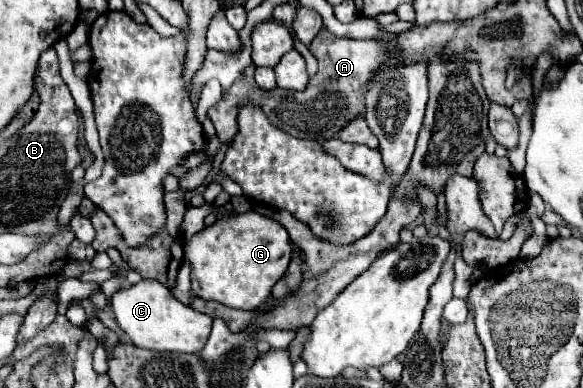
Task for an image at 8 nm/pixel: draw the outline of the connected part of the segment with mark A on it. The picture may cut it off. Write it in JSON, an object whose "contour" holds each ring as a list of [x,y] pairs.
{"contour":[[[321,29],[309,49],[319,61],[319,71],[303,91],[279,93],[279,87],[265,91],[255,85],[255,79],[245,77],[223,93],[223,99],[207,113],[217,129],[217,139],[221,143],[229,143],[237,135],[237,113],[241,111],[243,105],[261,107],[263,113],[269,117],[269,121],[273,121],[279,129],[285,129],[285,133],[293,137],[313,139],[319,143],[325,139],[337,137],[341,125],[365,113],[363,87],[373,77],[373,73],[387,63],[385,47],[377,41],[339,39],[331,35],[327,29]]]}

